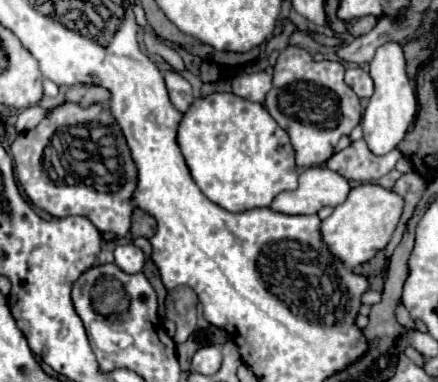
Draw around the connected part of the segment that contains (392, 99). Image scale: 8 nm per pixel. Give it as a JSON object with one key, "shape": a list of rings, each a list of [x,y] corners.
{"shape":[[[394,42],[380,46],[374,54],[374,60],[370,62],[370,76],[374,80],[376,90],[368,102],[368,108],[364,110],[362,130],[364,130],[364,140],[366,140],[368,148],[376,156],[384,156],[400,144],[400,140],[404,138],[408,126],[412,124],[412,120],[416,116],[416,94],[406,76],[402,46],[394,44]]]}

